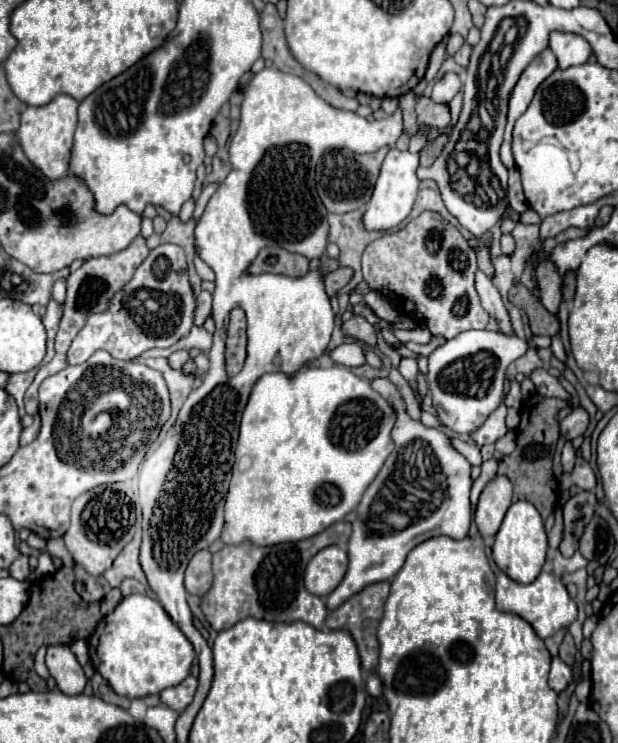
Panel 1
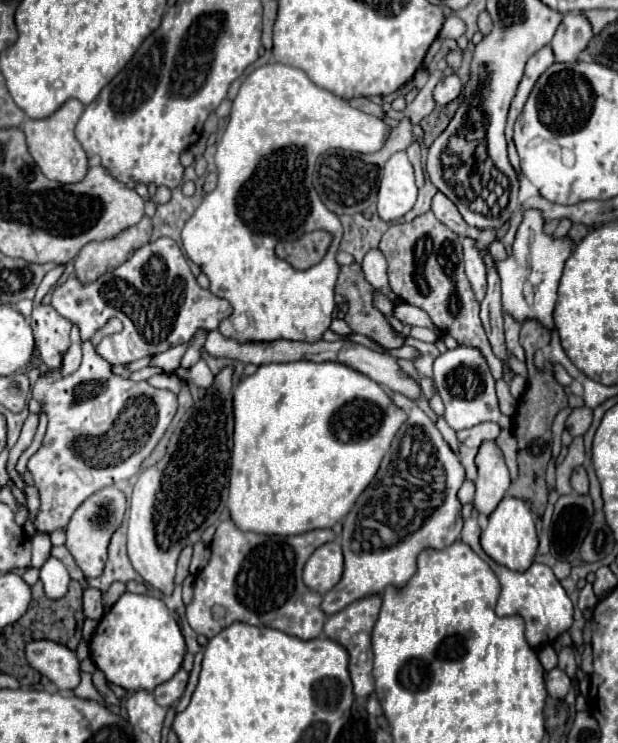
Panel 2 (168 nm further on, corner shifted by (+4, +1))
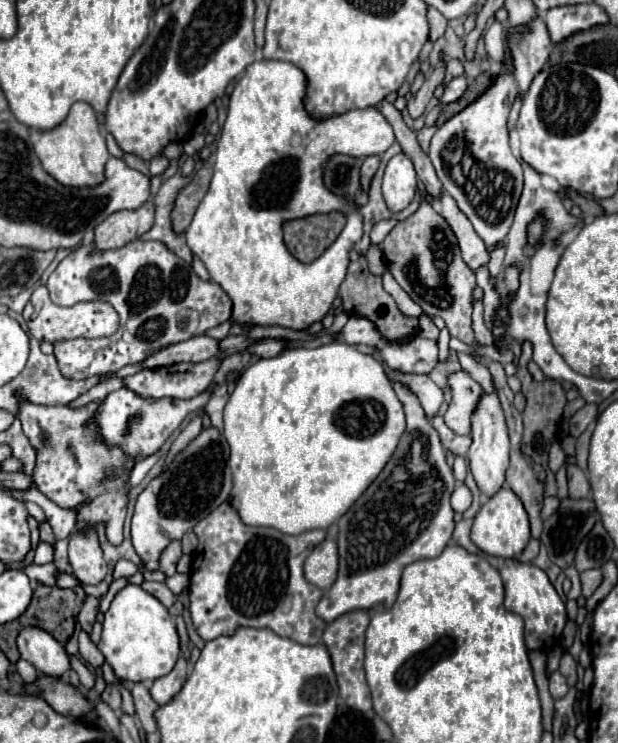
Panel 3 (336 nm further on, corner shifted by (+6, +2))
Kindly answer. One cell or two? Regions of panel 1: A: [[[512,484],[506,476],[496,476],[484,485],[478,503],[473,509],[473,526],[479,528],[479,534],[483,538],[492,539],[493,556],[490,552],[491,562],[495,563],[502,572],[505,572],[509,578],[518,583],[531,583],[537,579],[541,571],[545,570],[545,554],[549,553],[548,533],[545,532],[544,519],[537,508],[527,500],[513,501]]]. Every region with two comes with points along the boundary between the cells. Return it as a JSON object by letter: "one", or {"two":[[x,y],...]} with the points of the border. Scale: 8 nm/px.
{"A":{"two":[[513,501],[506,510],[504,518],[492,539]]}}

